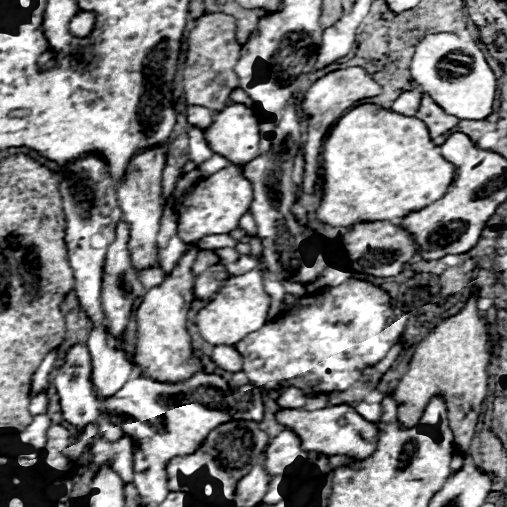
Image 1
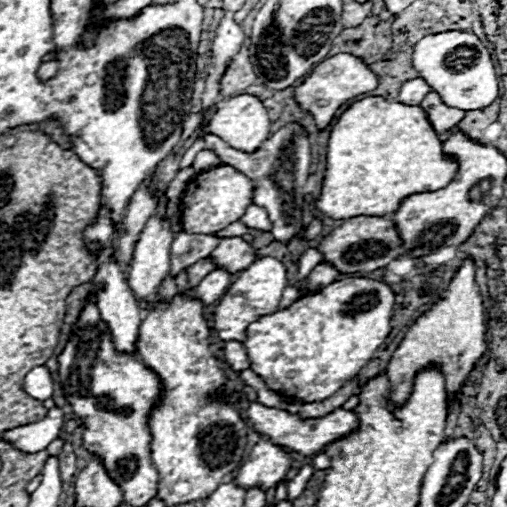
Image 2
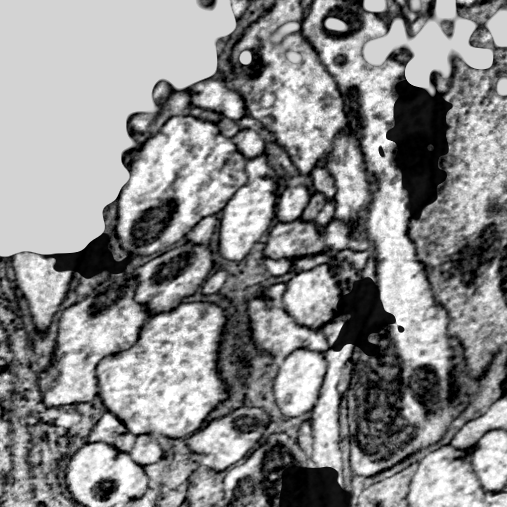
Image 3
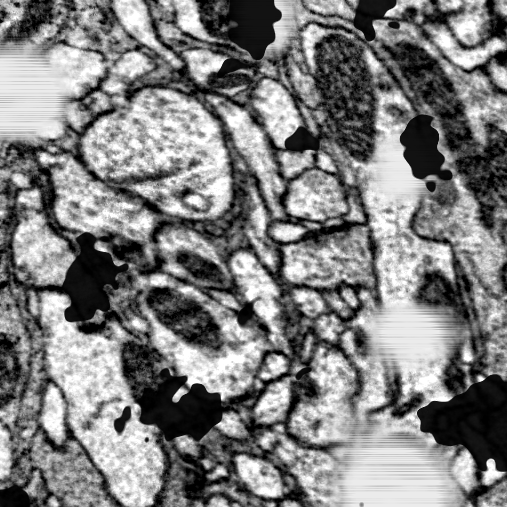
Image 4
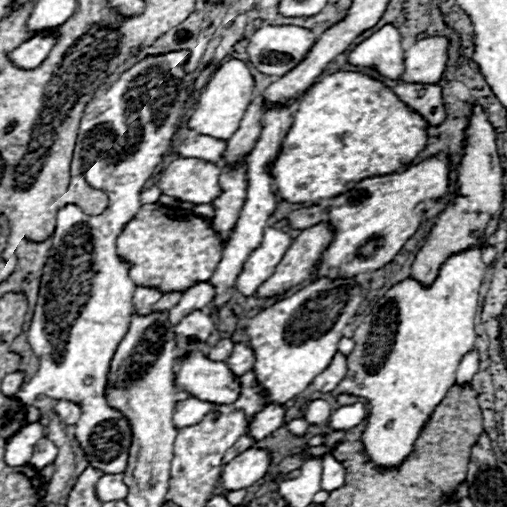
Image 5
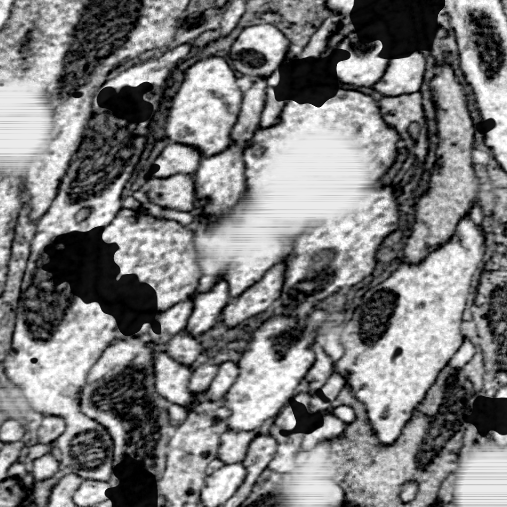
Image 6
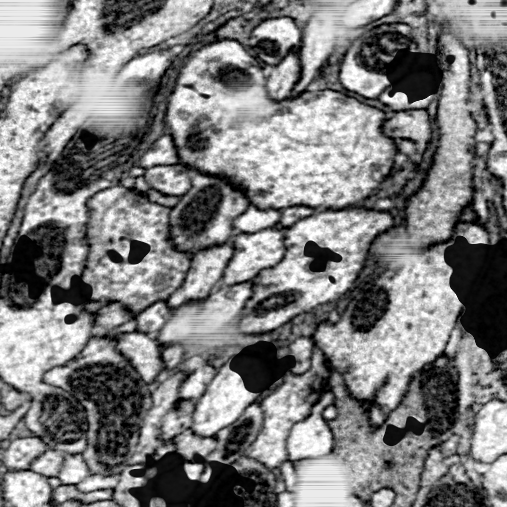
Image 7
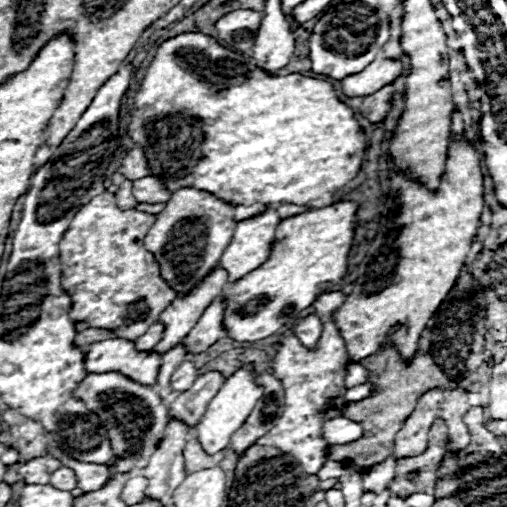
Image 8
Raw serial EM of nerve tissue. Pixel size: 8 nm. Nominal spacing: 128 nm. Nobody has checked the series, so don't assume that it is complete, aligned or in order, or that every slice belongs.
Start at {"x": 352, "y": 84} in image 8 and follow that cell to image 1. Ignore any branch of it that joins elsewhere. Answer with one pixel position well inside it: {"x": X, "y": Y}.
{"x": 472, "y": 96}

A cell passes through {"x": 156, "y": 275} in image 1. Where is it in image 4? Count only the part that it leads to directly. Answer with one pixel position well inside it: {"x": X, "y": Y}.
{"x": 327, "y": 327}

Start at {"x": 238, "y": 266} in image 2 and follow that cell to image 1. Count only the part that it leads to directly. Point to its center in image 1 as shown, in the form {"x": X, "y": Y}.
{"x": 237, "y": 265}

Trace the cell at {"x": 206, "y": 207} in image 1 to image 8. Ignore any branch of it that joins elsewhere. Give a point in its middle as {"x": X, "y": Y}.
{"x": 149, "y": 190}

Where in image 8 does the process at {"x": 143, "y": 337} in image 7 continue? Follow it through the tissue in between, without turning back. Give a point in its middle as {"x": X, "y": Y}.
{"x": 117, "y": 355}

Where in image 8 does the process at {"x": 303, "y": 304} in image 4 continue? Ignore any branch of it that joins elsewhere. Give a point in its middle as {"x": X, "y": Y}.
{"x": 152, "y": 338}

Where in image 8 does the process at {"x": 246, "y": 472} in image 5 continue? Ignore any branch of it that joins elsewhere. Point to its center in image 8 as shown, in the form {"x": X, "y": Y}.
{"x": 202, "y": 493}

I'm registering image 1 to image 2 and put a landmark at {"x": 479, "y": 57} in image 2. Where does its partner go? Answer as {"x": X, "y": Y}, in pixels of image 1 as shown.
{"x": 467, "y": 62}

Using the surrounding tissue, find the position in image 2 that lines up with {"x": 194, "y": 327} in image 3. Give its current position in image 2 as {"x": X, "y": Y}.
{"x": 328, "y": 195}

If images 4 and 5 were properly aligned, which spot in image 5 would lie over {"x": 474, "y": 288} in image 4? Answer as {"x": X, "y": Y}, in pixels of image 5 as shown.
{"x": 42, "y": 276}

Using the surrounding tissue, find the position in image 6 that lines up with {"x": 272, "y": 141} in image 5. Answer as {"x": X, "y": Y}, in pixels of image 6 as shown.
{"x": 262, "y": 153}

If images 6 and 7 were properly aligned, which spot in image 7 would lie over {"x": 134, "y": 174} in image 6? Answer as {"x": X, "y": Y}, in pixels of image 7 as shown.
{"x": 144, "y": 160}

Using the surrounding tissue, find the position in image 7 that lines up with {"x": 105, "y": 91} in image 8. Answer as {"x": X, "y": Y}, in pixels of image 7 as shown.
{"x": 126, "y": 74}

